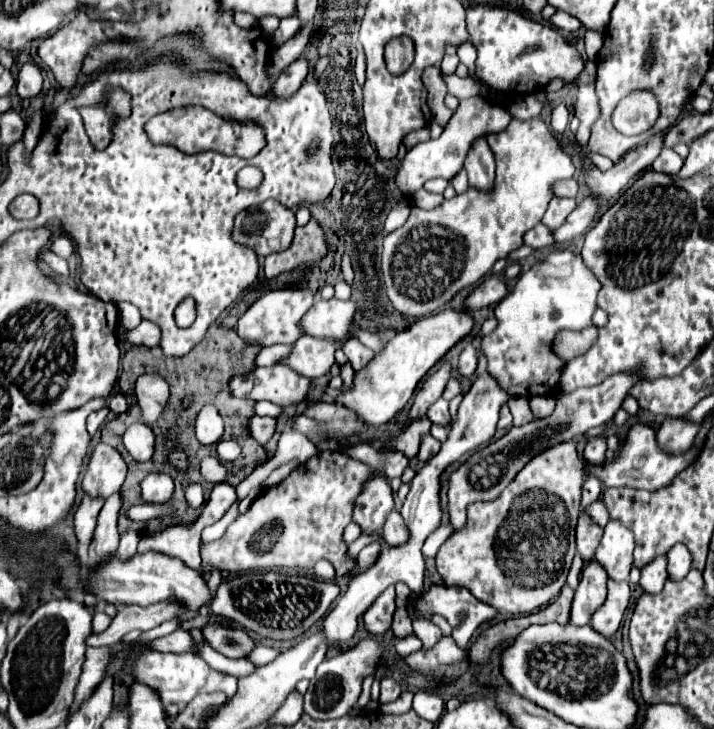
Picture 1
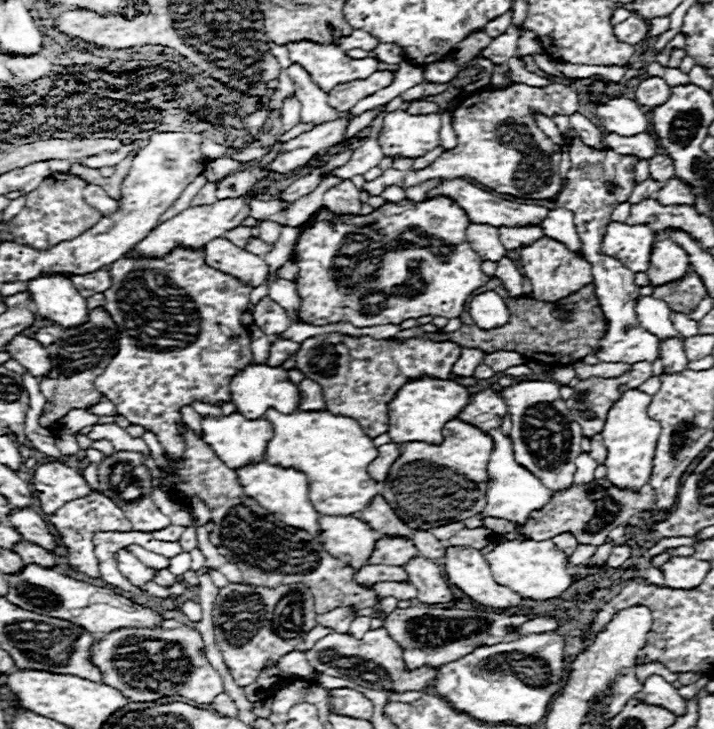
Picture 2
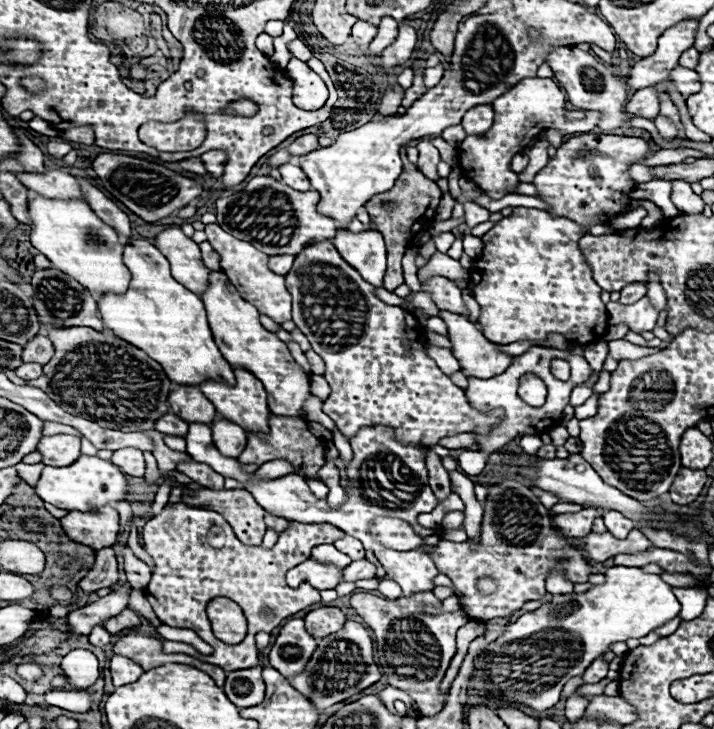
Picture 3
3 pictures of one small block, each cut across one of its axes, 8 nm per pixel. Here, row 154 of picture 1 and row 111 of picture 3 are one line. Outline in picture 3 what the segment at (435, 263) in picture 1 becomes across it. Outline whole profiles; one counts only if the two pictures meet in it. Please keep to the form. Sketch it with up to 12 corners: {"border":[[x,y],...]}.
{"border":[[552,78],[518,82],[492,102],[494,124],[458,146],[492,200],[516,192],[514,154],[548,128],[590,132],[600,112],[566,118]]}

